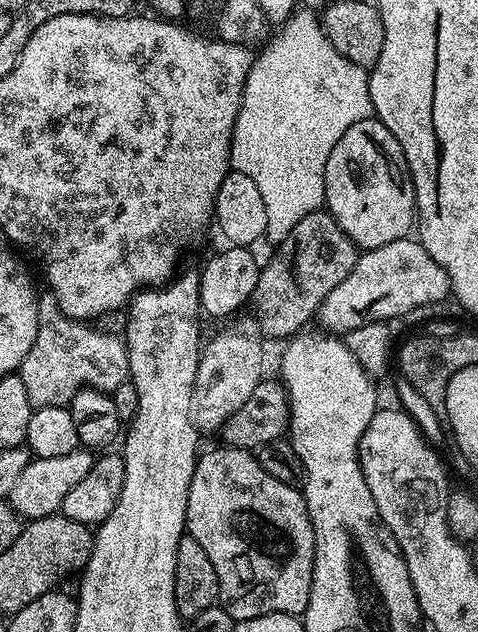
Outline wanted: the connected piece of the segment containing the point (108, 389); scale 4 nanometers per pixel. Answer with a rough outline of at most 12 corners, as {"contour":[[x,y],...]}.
{"contour":[[39,297],[34,346],[18,369],[33,406],[129,379],[119,335]]}

